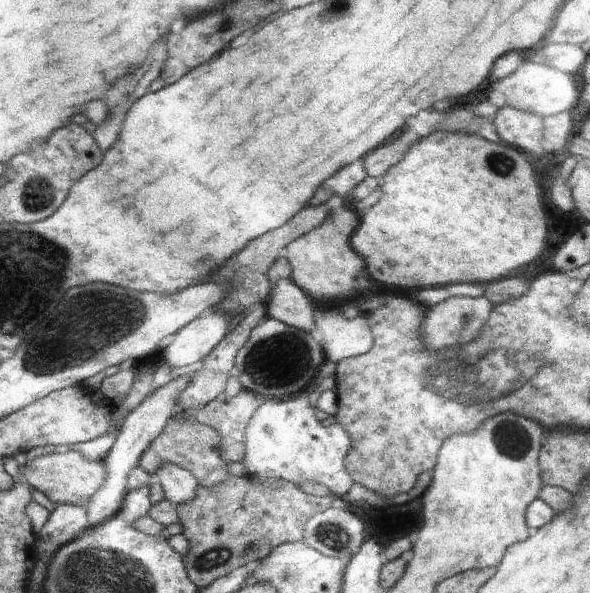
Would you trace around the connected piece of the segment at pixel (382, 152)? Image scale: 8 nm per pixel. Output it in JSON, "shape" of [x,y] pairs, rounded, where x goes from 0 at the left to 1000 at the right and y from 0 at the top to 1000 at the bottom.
{"shape":[[[685,221],[675,234],[661,238],[661,241],[651,241],[644,245],[641,251],[634,251],[631,258],[624,258],[617,265],[617,282],[620,282],[620,292],[627,298],[647,298],[651,288],[661,285],[661,278],[671,278],[675,268],[681,265],[681,258],[688,255],[688,248],[695,248],[695,241],[708,238],[712,231],[702,224],[702,221]]]}

